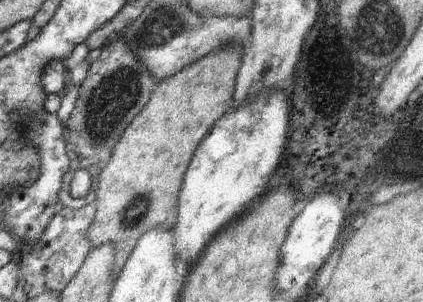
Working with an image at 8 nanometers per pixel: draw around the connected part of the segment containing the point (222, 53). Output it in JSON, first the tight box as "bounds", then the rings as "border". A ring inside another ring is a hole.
{"bounds":[86,44,244,279],"border":[[[244,44],[240,47],[238,47],[238,45],[230,45],[230,47],[226,47],[226,49],[212,51],[210,55],[202,57],[202,59],[198,59],[196,63],[186,65],[186,67],[184,67],[180,73],[174,75],[174,77],[166,77],[166,79],[162,79],[162,81],[157,82],[156,89],[154,89],[154,95],[150,97],[150,103],[148,103],[148,107],[146,107],[148,111],[142,111],[142,113],[139,113],[138,117],[135,117],[134,121],[132,121],[132,123],[130,123],[130,125],[124,129],[124,133],[122,133],[120,141],[114,145],[108,165],[106,165],[104,169],[100,170],[96,199],[93,203],[96,208],[96,215],[94,217],[94,221],[92,221],[90,227],[88,228],[86,239],[90,241],[90,245],[92,245],[91,249],[96,249],[96,247],[100,247],[100,245],[104,245],[104,243],[112,242],[114,244],[115,259],[114,265],[112,265],[112,277],[114,277],[114,279],[118,279],[120,270],[124,267],[126,260],[131,256],[132,250],[134,247],[136,247],[136,244],[138,241],[140,241],[140,237],[142,237],[142,235],[148,233],[148,231],[152,231],[152,229],[156,229],[156,227],[162,227],[162,229],[172,229],[175,225],[176,215],[178,215],[177,207],[179,191],[190,160],[192,159],[196,149],[198,149],[200,142],[211,132],[214,123],[216,123],[216,121],[218,121],[222,115],[226,115],[226,112],[231,108],[233,91],[235,89],[235,79],[241,66],[243,48]]]}

